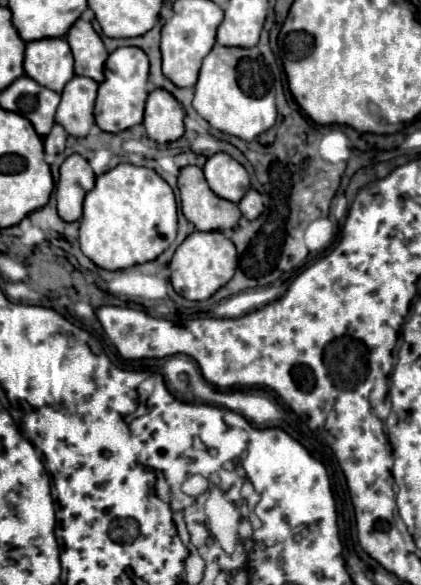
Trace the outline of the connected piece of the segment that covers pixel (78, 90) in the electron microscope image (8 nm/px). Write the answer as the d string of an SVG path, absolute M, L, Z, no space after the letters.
M74 76L64 92L60 102L60 116L56 122L66 128L72 136L86 136L94 124L94 100L98 84L86 76Z

